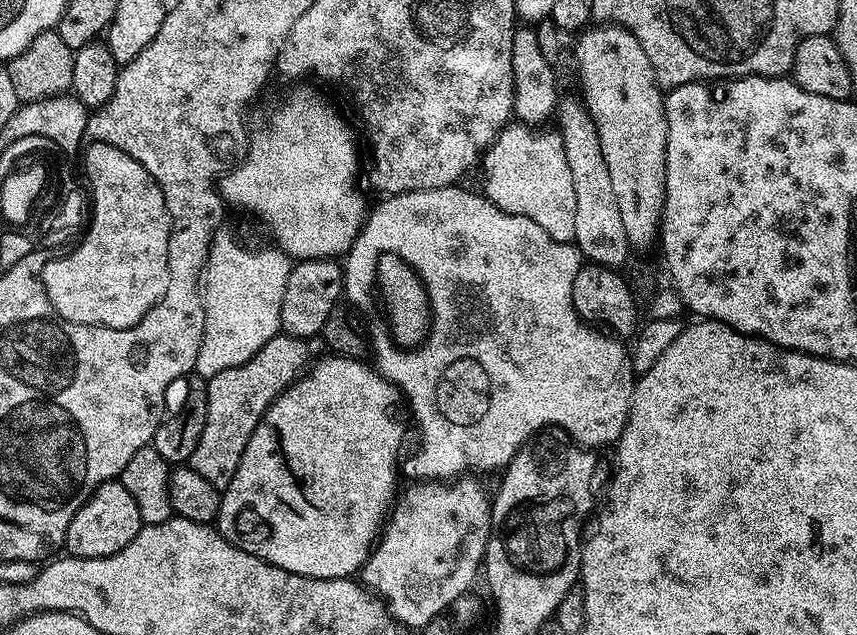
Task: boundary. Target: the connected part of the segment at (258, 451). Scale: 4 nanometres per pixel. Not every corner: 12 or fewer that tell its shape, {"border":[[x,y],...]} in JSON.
{"border":[[325,355],[258,422],[215,523],[290,574],[363,569],[406,397]]}

